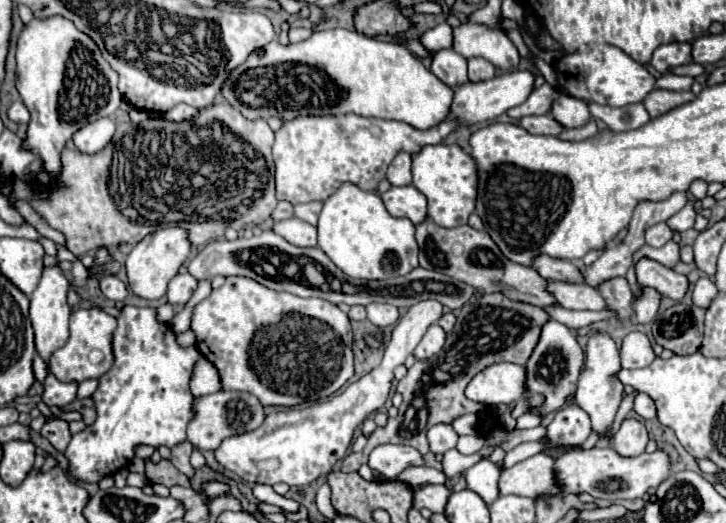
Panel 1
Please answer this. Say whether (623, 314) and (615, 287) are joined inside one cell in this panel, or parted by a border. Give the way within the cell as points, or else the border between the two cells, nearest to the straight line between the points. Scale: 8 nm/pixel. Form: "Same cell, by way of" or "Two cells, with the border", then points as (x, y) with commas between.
Same cell, by way of (622, 300)

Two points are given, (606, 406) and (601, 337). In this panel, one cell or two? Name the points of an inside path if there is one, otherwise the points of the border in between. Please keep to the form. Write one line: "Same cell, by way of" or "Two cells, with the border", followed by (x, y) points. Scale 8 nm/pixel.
Same cell, by way of (599, 372)

